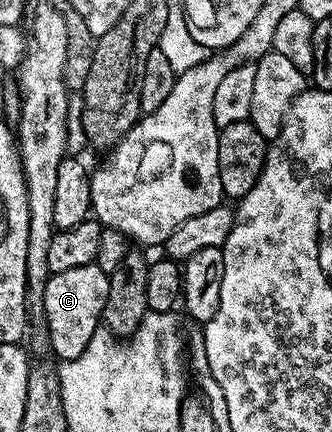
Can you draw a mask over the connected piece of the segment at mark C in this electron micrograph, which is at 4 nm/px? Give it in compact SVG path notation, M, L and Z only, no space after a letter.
M96 263L65 269L65 273L51 275L45 285L43 318L47 343L59 361L81 356L90 338L101 327L105 301L109 297L109 277Z

